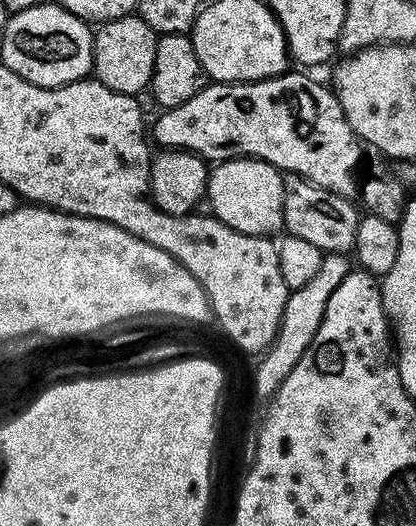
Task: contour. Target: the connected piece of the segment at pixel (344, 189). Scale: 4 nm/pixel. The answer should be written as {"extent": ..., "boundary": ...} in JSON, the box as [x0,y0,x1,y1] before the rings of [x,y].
{"extent":[154,69,361,196],"boundary":[[[291,69],[272,79],[258,79],[248,83],[208,82],[200,86],[195,95],[189,97],[189,101],[179,107],[168,107],[162,112],[163,116],[155,123],[154,142],[159,142],[158,146],[163,149],[192,151],[208,161],[222,161],[239,156],[260,159],[272,163],[281,172],[300,175],[338,195],[358,196],[361,191],[361,140],[353,133],[334,90],[327,85],[322,87],[317,80],[302,75],[307,73],[299,71]]]}

